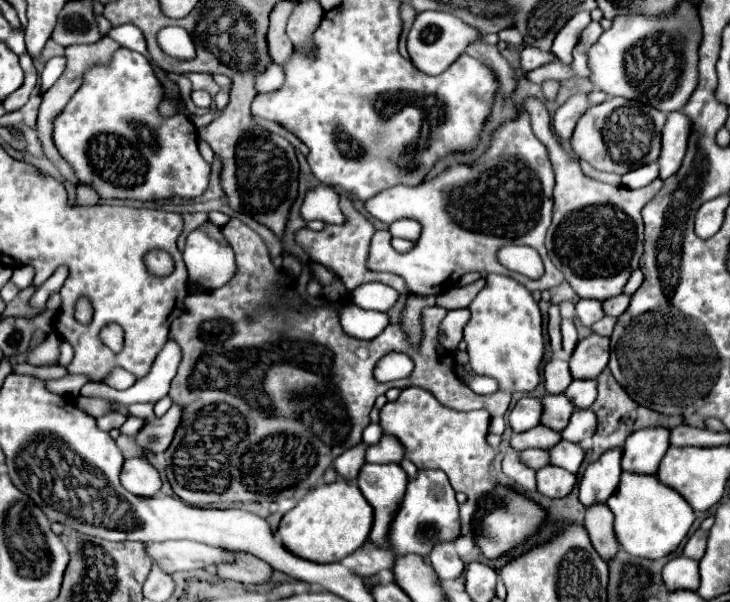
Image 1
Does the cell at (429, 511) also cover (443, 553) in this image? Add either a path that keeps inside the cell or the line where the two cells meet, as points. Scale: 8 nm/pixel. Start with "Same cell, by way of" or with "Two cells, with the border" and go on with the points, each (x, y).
Two cells, with the border (428, 560), (428, 557), (432, 553), (432, 550), (436, 547), (436, 544), (455, 541)

